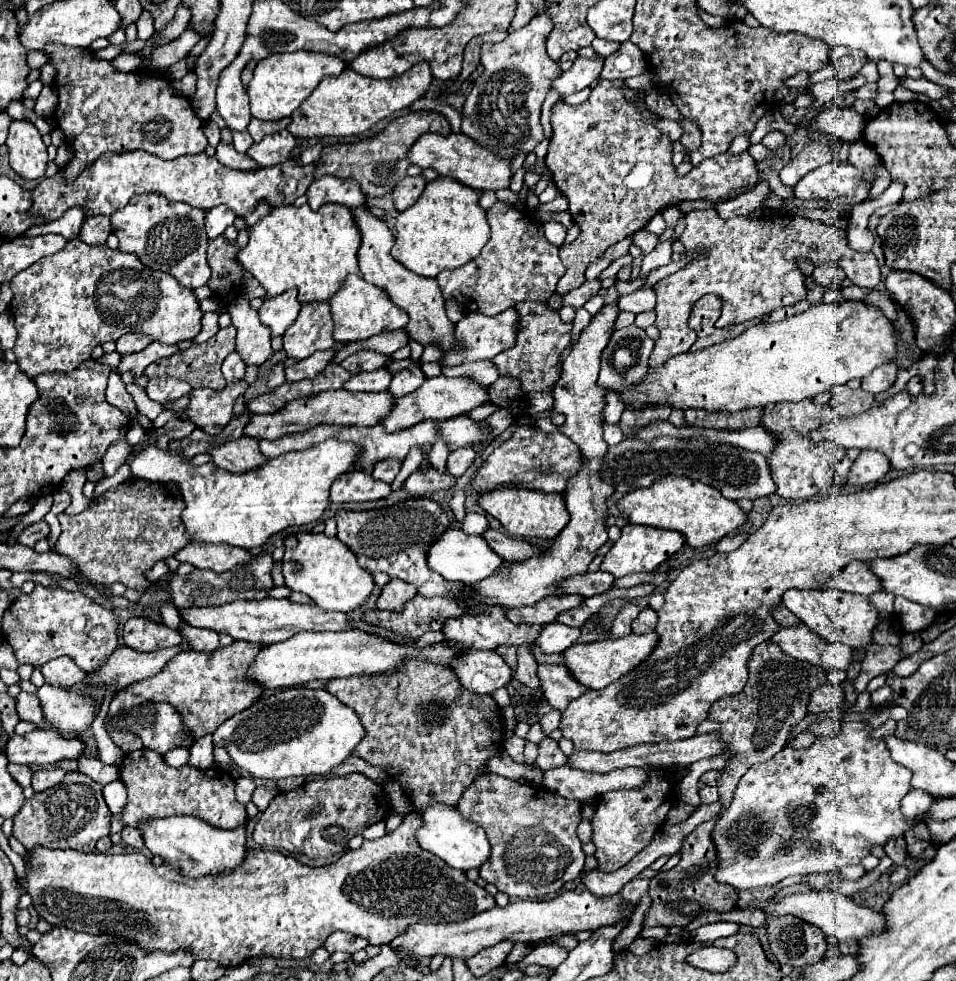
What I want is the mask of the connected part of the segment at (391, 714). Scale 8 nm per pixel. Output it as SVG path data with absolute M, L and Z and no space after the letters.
M407 663L403 671L395 671L395 675L379 675L379 679L363 679L363 675L335 679L327 685L327 691L347 707L353 707L367 731L355 755L389 771L391 777L397 777L416 809L423 809L429 803L457 805L463 791L479 775L487 773L487 761L501 751L503 723L495 699L491 695L475 695L467 691L453 669L435 667L433 663Z

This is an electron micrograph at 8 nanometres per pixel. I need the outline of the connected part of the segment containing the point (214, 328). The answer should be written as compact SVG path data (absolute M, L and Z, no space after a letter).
M205 313L203 319L201 319L203 329L201 329L199 335L193 339L193 343L205 343L205 341L209 341L209 339L219 331L217 319L219 319L219 313Z

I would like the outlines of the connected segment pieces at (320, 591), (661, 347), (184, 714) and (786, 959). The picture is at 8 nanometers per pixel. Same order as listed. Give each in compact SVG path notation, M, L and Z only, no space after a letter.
M299 533L293 537L285 539L285 557L283 557L283 575L285 575L285 585L291 591L299 591L309 595L319 607L323 607L325 611L341 611L341 613L349 613L353 609L359 609L361 605L365 605L365 601L371 597L373 589L375 589L375 581L373 575L367 573L363 567L359 567L357 557L343 545L339 543L335 537L327 537L325 533Z
M709 207L689 211L685 215L685 223L685 231L679 240L686 250L706 247L707 251L693 257L683 269L651 287L657 295L655 327L659 329L661 323L661 335L655 341L655 349L649 357L651 367L663 367L667 359L687 353L697 341L697 333L687 325L687 321L693 305L707 293L721 297L723 303L723 313L717 321L717 327L737 325L761 315L769 315L779 307L789 307L803 301L807 287L805 275L799 269L799 259L807 259L815 267L835 259L853 285L875 289L881 283L879 261L871 251L859 253L849 249L847 235L843 231L815 219L791 217L785 213L773 213L761 219L753 219L749 215L723 219L713 207Z
M233 641L229 647L219 647L207 653L195 649L181 651L175 659L171 659L171 663L167 663L167 667L159 675L121 689L111 701L110 721L112 718L112 721L116 722L119 712L127 713L129 709L138 707L145 701L171 703L179 711L183 727L195 743L197 739L215 733L215 729L223 721L251 707L263 695L265 689L259 687L259 683L247 679L249 667L261 649L261 643Z
M767 915L767 939L779 965L813 965L827 951L823 931L795 915Z

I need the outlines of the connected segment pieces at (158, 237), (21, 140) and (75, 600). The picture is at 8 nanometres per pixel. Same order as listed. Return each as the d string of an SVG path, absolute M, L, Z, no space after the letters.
M135 195L123 209L111 215L111 225L113 233L119 237L121 251L135 253L141 259L141 263L147 265L149 269L169 273L181 285L195 289L199 285L205 285L207 279L211 277L211 269L207 265L207 235L203 227L203 213L205 213L203 209L191 207L187 203L167 203L167 199L163 199L161 195Z
M13 121L7 143L11 167L25 179L41 179L47 169L47 147L41 141L37 127L27 121Z
M41 583L35 585L31 595L23 593L15 599L3 617L3 637L15 649L15 657L21 665L29 663L33 667L41 667L51 659L67 655L87 673L99 669L115 651L115 629L115 615L85 597L81 591L69 593L63 587L51 589Z

